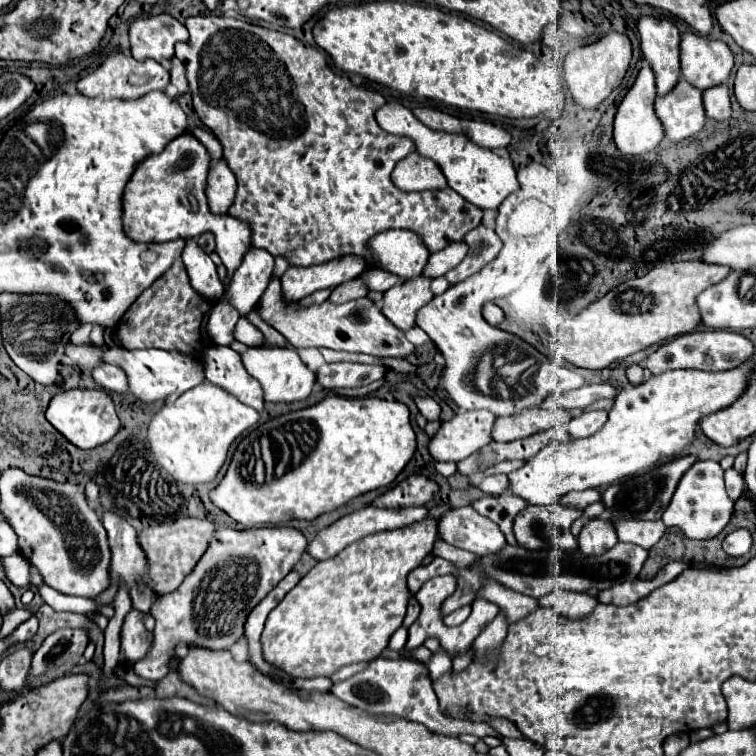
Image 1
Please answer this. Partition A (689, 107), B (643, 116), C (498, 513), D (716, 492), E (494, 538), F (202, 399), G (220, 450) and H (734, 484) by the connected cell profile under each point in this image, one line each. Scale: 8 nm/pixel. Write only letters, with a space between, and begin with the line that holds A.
A
B
C
D
E
F G
H

